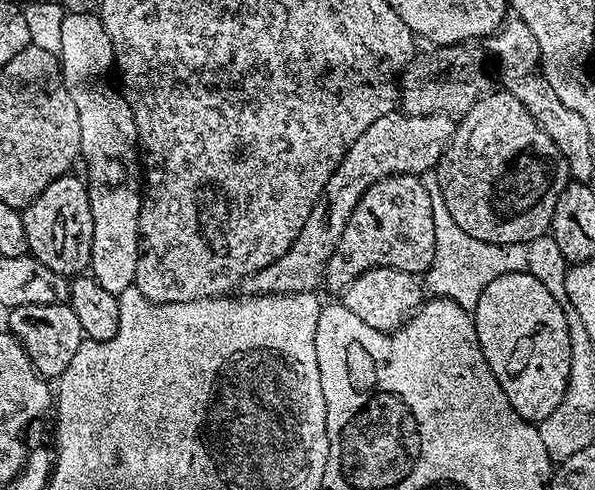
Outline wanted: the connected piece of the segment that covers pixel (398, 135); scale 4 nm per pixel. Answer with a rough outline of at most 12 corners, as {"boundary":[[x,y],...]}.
{"boundary":[[448,115],[379,117],[331,173],[291,249],[249,297],[316,292],[359,197],[433,171]]}

